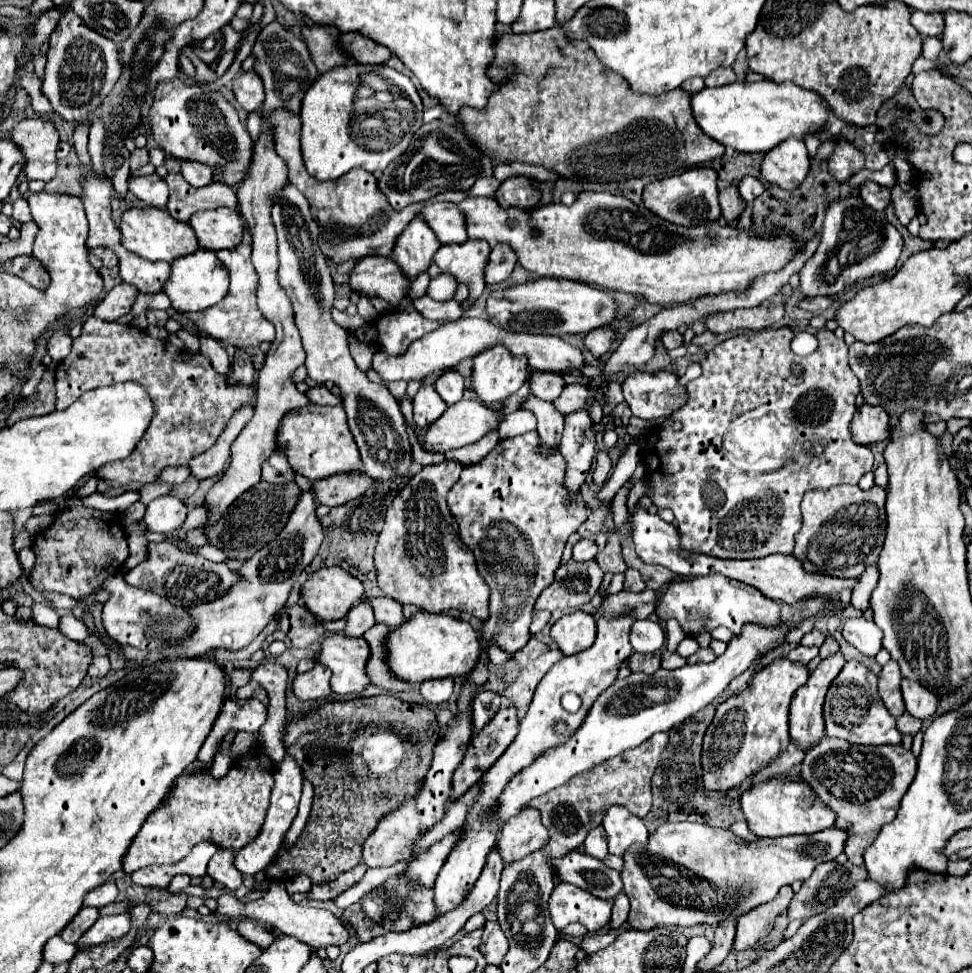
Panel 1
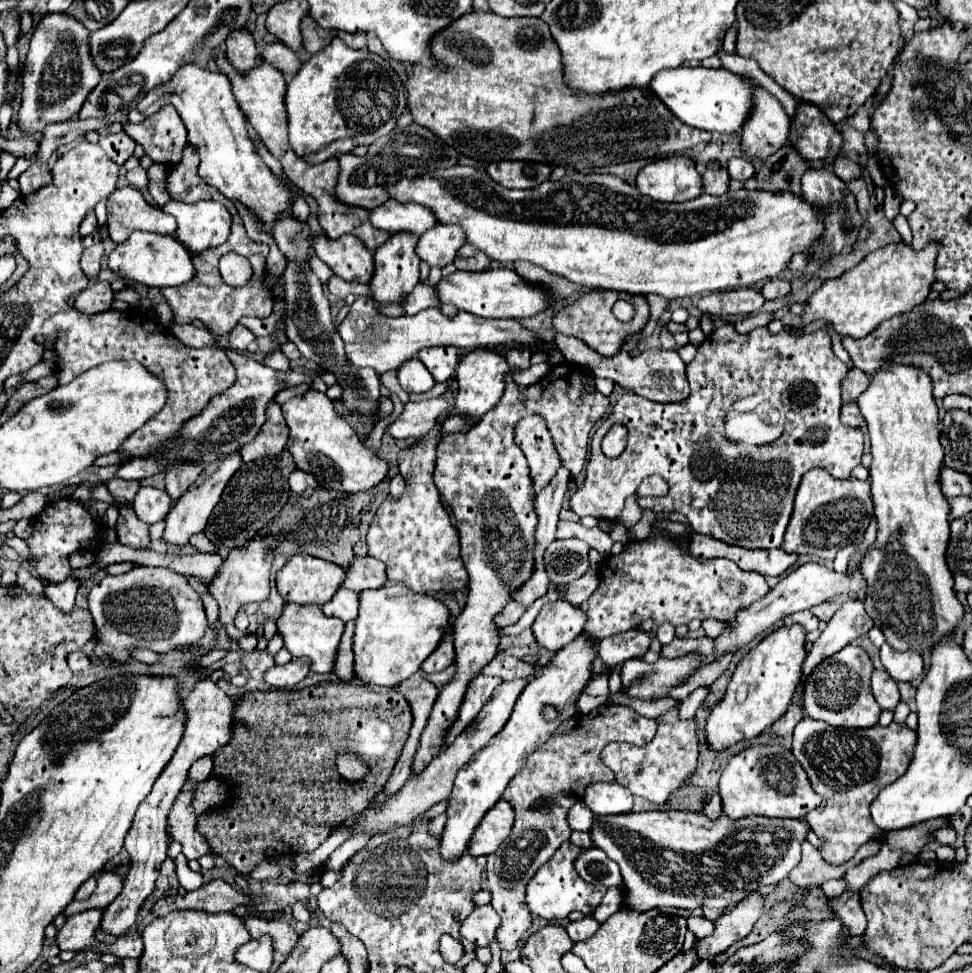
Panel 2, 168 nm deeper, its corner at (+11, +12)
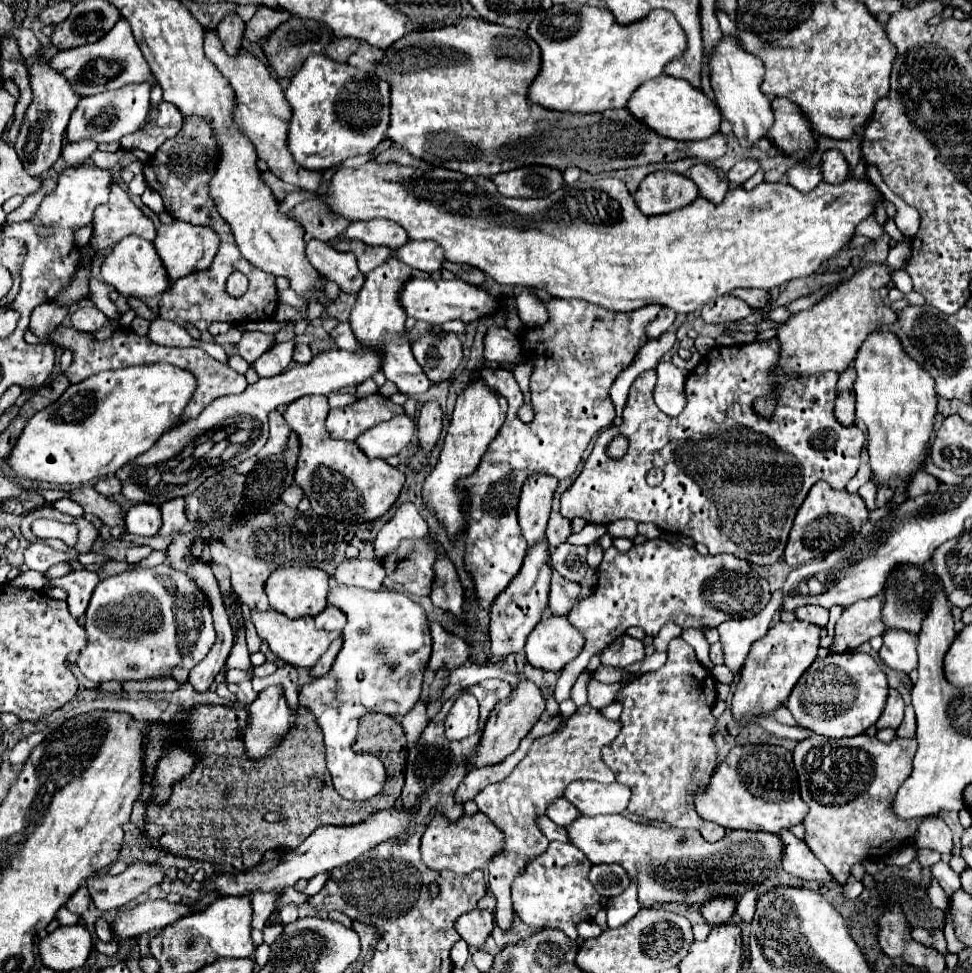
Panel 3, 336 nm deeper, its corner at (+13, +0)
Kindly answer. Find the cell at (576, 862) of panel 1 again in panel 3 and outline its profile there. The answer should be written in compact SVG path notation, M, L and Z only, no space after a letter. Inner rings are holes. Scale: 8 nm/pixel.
M605 863L593 865L589 877L595 889L599 889L599 893L605 897L621 895L631 883L627 871L623 871L621 865L605 865Z

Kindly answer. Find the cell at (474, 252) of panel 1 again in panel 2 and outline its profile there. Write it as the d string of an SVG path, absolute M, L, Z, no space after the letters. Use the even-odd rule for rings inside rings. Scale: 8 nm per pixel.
M437 225L419 237L415 251L431 267L445 267L453 263L463 243L465 229L461 229L461 225Z

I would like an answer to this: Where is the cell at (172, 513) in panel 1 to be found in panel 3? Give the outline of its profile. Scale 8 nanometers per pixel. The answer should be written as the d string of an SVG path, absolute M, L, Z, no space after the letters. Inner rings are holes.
M137 503L125 513L125 529L133 535L153 537L161 529L161 511L149 503Z

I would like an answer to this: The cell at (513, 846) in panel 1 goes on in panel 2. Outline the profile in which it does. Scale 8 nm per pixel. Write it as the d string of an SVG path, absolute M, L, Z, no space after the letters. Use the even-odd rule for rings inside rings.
M501 799L477 827L469 845L469 853L475 857L493 853L509 837L511 827L513 827L513 807L509 805L509 801Z

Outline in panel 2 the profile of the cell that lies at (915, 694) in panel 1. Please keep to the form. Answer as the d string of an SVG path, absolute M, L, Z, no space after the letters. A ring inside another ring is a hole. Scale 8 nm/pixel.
M887 643L881 647L881 663L897 683L913 683L923 675L923 659L913 651L899 653Z

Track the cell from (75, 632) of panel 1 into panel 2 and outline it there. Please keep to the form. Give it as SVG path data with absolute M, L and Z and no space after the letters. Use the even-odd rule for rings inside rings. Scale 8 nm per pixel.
M69 577L69 579L65 579L59 585L49 583L45 587L45 597L49 597L49 601L53 601L53 605L57 609L61 609L61 611L73 611L73 607L75 607L75 595L77 595L79 587L81 587L81 581L77 581L75 577Z

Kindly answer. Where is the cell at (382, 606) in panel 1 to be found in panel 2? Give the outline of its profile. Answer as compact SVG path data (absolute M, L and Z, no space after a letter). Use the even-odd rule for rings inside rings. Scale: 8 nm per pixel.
M361 557L361 559L355 559L353 565L347 569L343 587L359 595L365 589L381 589L381 585L385 583L387 583L385 565L373 557Z

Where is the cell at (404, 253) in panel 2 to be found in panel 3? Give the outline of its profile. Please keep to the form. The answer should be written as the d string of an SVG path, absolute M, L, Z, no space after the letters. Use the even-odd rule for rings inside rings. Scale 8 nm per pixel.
M391 255L383 265L379 265L379 269L373 269L365 277L365 285L359 291L359 301L351 309L349 323L361 345L367 345L367 349L379 349L379 353L383 353L383 375L393 381L401 393L415 397L423 395L431 387L431 381L411 353L411 343L405 331L407 315L399 307L399 291L407 279L411 279L411 267L403 265L395 255Z

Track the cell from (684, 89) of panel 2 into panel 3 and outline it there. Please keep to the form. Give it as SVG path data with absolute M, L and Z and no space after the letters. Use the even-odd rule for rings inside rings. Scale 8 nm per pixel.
M659 75L657 79L645 81L639 87L631 101L627 101L627 111L635 115L637 121L643 121L651 131L661 137L679 139L679 141L699 141L707 139L719 131L721 115L713 101L709 101L703 91L695 89L691 83L683 79L673 79L669 75Z

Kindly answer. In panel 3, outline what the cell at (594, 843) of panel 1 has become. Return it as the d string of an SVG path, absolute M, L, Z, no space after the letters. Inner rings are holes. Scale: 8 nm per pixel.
M559 797L559 801L551 801L551 805L547 807L547 817L555 821L559 827L567 827L579 815L581 813L575 809L575 805L571 805L565 797Z

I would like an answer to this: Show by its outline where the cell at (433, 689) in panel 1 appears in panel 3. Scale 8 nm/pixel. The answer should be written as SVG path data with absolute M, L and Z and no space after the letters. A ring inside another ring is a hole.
M429 623L429 631L433 637L433 653L429 659L429 669L437 671L441 667L447 667L449 671L463 665L463 661L469 659L469 645L457 637L451 635L447 629L443 629L439 623Z

